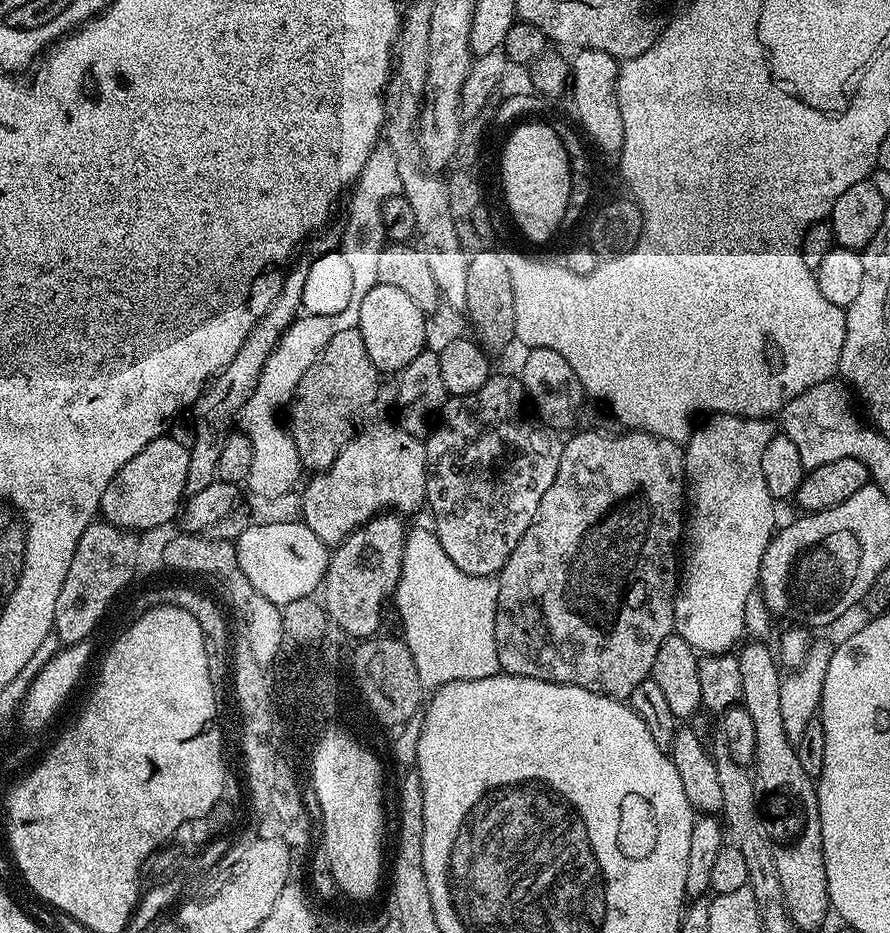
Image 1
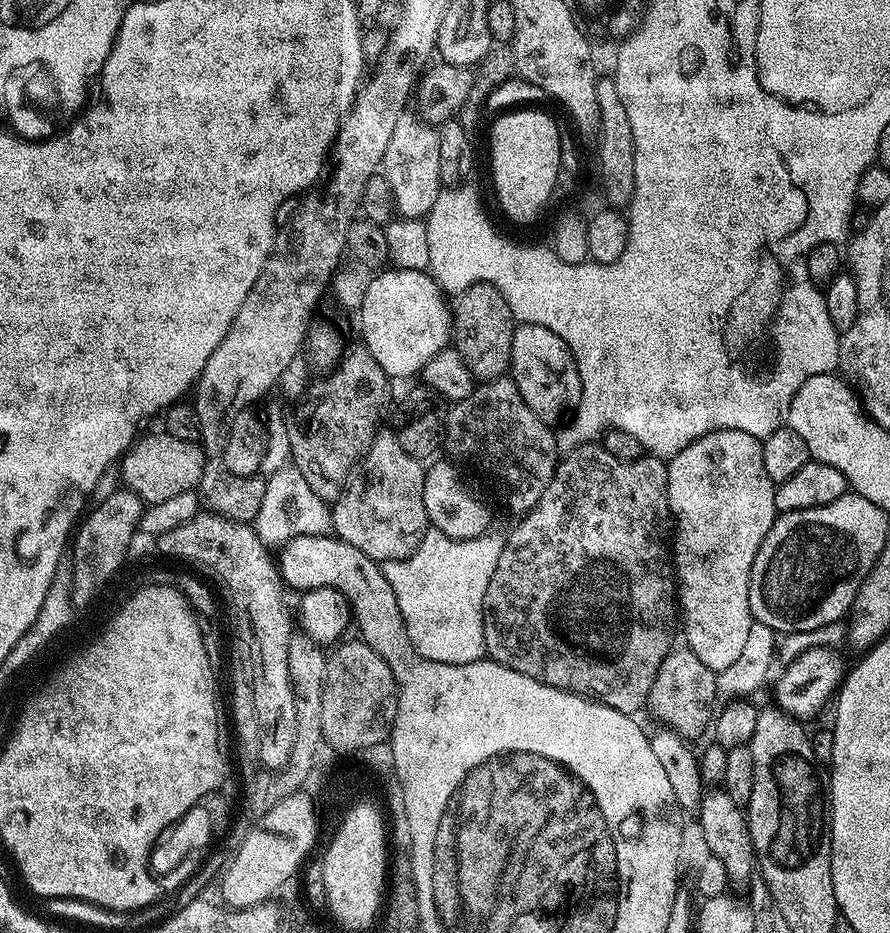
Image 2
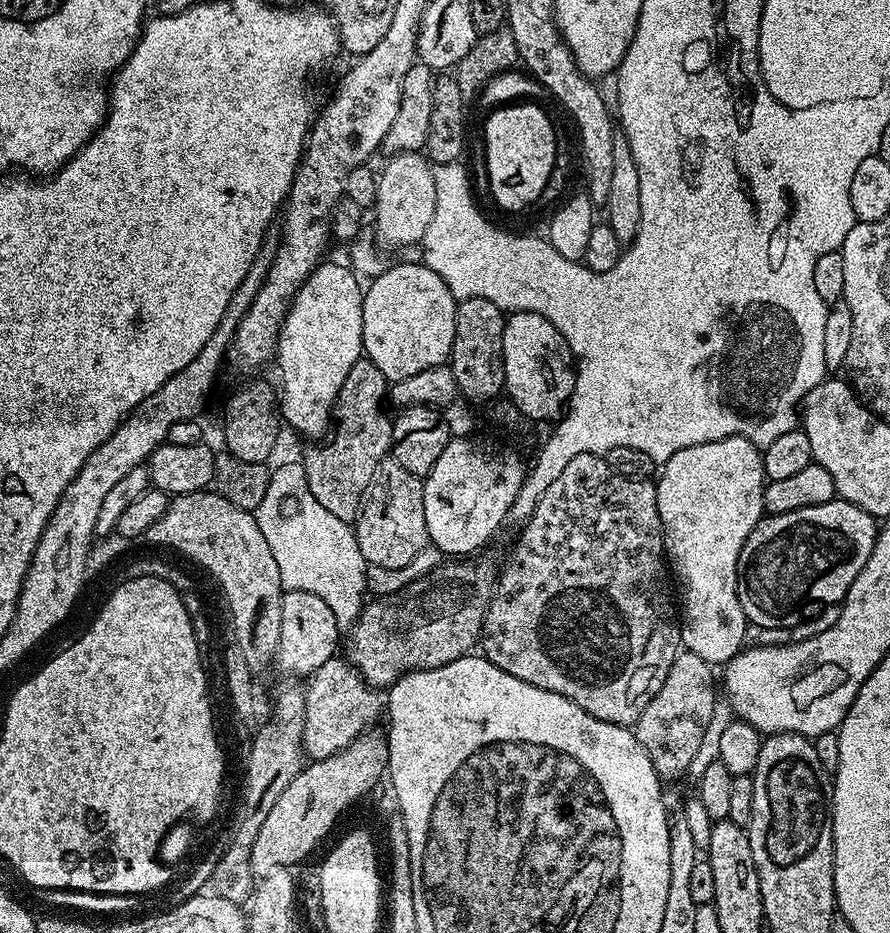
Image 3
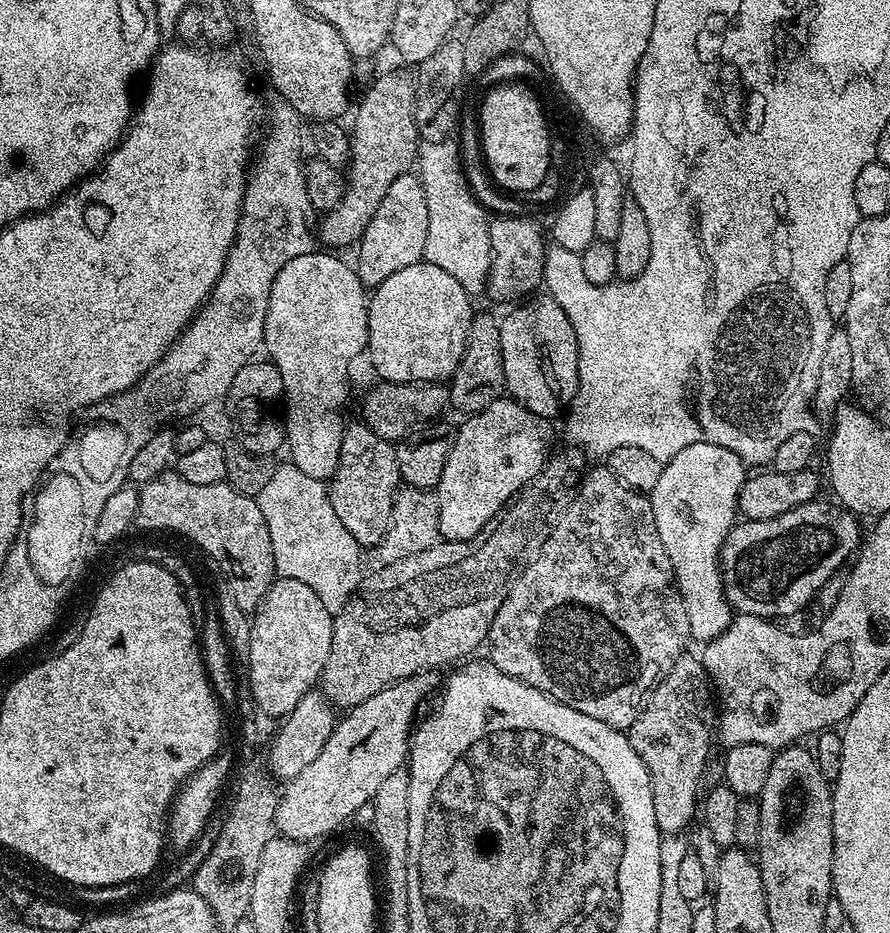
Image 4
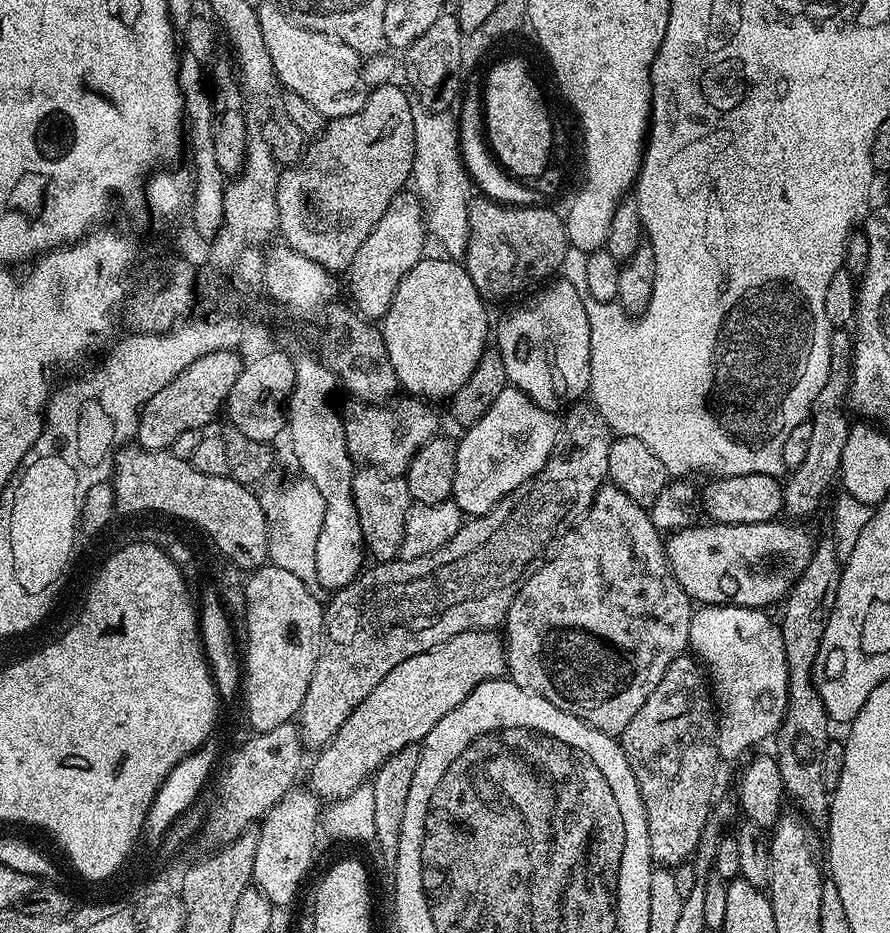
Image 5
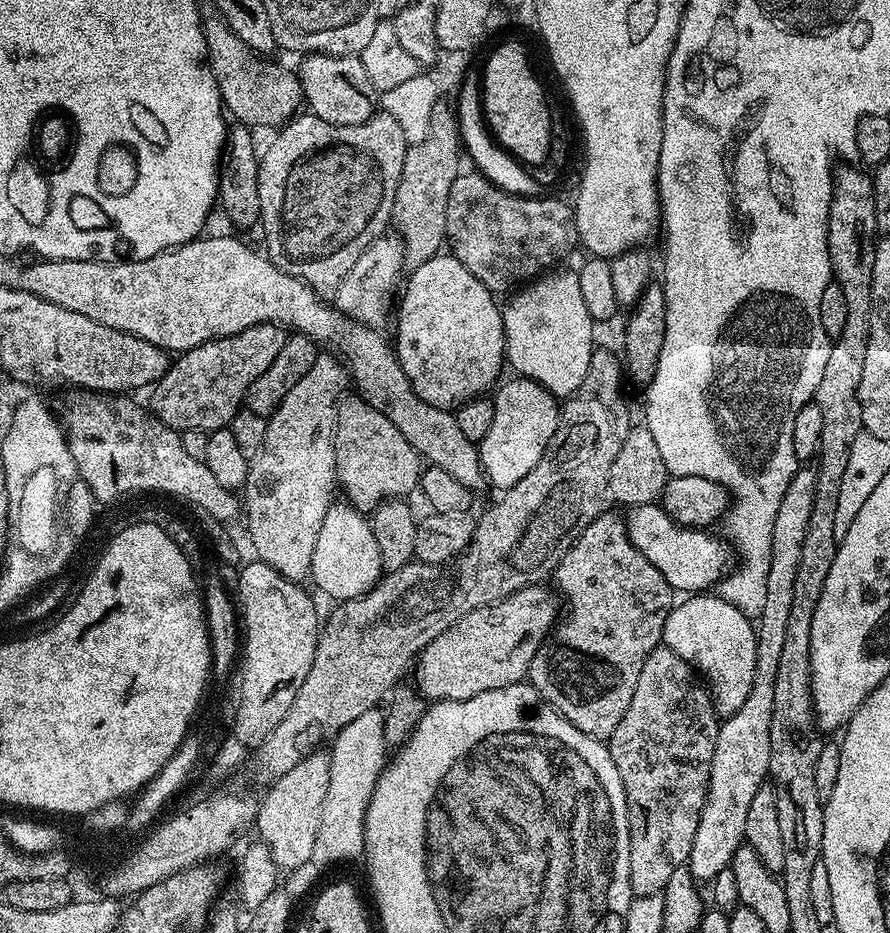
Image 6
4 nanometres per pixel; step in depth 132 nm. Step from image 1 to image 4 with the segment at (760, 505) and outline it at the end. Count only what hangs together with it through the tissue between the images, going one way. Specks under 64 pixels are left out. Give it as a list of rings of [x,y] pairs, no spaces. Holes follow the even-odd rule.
[[[694,443],[667,461],[655,488],[649,493],[658,538],[670,554],[676,575],[676,588],[686,602],[693,641],[713,640],[734,619],[734,609],[724,593],[724,574],[720,571],[720,551],[728,531],[738,520],[740,491],[747,479],[740,456],[713,443]]]

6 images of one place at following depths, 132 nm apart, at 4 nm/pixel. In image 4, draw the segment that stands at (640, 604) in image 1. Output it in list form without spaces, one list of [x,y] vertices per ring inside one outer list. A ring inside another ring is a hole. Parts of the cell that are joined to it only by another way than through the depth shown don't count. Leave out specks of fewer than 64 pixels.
[[[601,466],[590,469],[585,476],[583,473],[572,503],[554,526],[550,538],[546,538],[540,553],[524,567],[524,573],[509,588],[502,606],[498,606],[498,614],[494,614],[486,649],[487,659],[502,674],[529,684],[539,692],[545,692],[559,704],[570,706],[590,718],[598,718],[598,722],[606,722],[606,726],[627,730],[638,718],[648,693],[660,683],[660,677],[668,673],[670,666],[674,666],[676,659],[685,651],[684,643],[689,643],[689,640],[690,618],[686,618],[686,602],[682,602],[682,594],[676,588],[676,575],[670,566],[670,554],[666,554],[666,546],[662,546],[662,538],[658,538],[658,526],[654,526],[649,497],[624,484],[609,467]]]

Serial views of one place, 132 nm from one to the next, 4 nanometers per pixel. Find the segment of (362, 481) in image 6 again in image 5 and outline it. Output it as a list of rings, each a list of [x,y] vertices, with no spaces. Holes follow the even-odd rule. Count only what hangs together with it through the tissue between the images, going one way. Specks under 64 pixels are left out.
[[[420,398],[404,399],[408,400],[397,399],[395,402],[382,404],[352,402],[348,409],[343,409],[349,456],[365,465],[387,472],[390,476],[407,473],[414,454],[418,454],[420,447],[437,435],[441,428],[440,416],[432,409],[435,407],[431,403]]]

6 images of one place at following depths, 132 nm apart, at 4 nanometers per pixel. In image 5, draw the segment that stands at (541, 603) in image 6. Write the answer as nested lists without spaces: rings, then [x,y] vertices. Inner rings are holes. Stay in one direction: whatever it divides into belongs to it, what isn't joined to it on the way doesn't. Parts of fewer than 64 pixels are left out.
[[[477,630],[475,632],[463,632],[454,634],[446,642],[426,650],[422,654],[414,654],[414,658],[406,658],[406,662],[398,662],[362,702],[358,702],[356,709],[342,722],[338,734],[330,743],[315,753],[316,761],[312,764],[312,784],[310,788],[321,801],[331,802],[340,800],[346,794],[354,791],[358,785],[365,783],[384,764],[390,754],[396,754],[402,746],[420,744],[462,702],[466,702],[468,695],[475,690],[479,684],[487,680],[503,677],[506,672],[506,661],[504,659],[504,638],[496,630]]]

